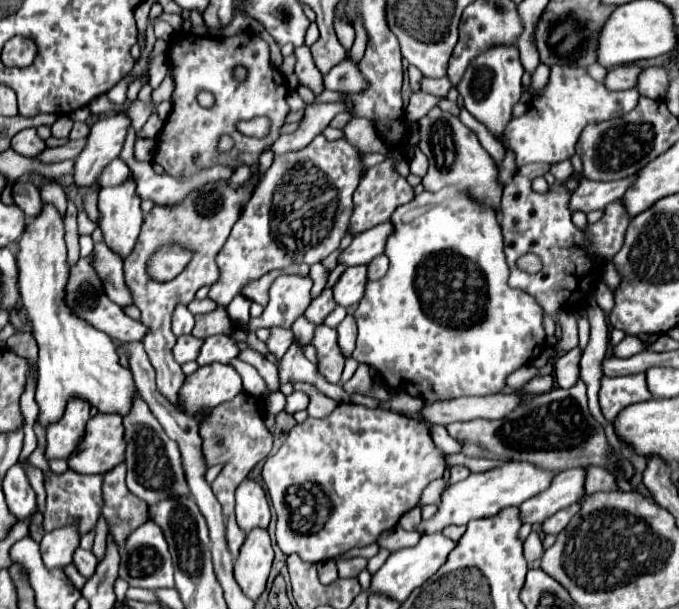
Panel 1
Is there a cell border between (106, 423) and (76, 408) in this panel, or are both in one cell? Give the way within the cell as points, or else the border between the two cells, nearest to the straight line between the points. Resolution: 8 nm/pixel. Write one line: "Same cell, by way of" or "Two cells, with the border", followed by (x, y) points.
Two cells, with the border (67, 459), (75, 450), (75, 447), (78, 447), (79, 439), (82, 439), (83, 436), (83, 429), (86, 429), (86, 424), (91, 418)

